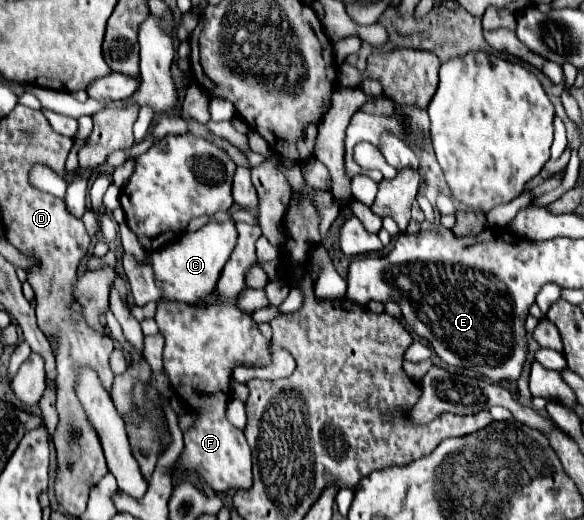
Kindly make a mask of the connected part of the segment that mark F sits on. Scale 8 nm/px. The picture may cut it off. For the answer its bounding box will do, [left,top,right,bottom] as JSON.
[156,222,270,490]

